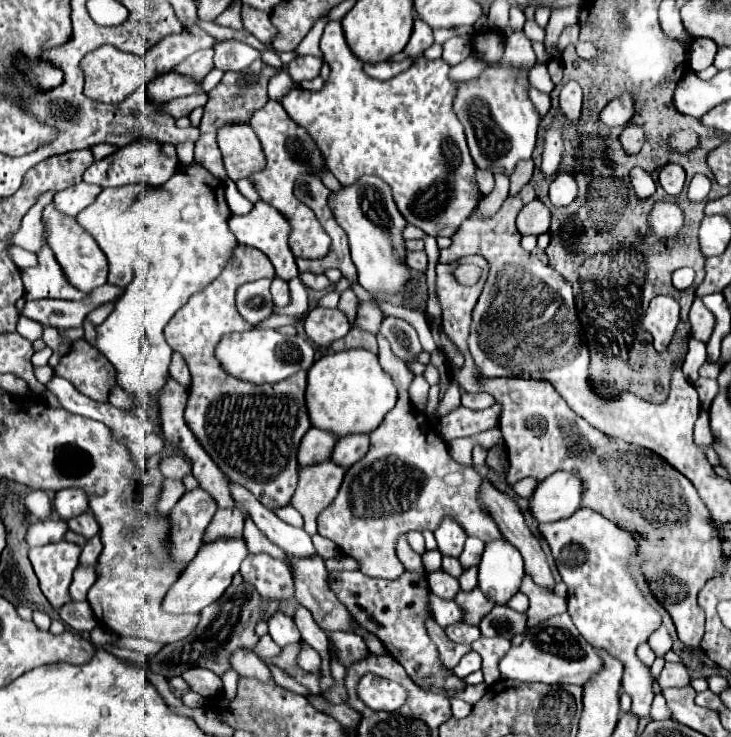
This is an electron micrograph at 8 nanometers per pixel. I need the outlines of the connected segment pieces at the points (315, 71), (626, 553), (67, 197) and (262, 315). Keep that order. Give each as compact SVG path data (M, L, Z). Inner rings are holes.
M305 55L305 57L295 57L289 65L287 65L287 71L291 75L293 81L301 83L305 79L315 79L319 75L319 69L321 69L321 63L323 59L315 57L315 55Z
M585 507L567 519L539 525L539 529L549 547L553 547L557 569L569 589L567 613L571 615L575 627L589 643L593 641L593 647L605 647L623 663L623 691L627 691L633 699L631 711L639 717L647 717L655 693L651 671L637 657L637 647L639 643L647 641L657 625L661 625L661 615L645 599L631 575L631 559L639 553L635 537L603 515ZM629 639L635 639L635 643L629 643Z
M81 181L81 183L73 185L73 187L67 187L67 189L59 191L59 193L55 195L53 205L55 205L55 209L57 209L59 213L75 219L75 217L79 215L79 211L87 209L87 207L97 199L99 193L101 193L101 187L97 187L97 185L87 185L85 181Z
M259 279L245 283L237 289L237 309L251 325L259 325L275 313L275 303L271 299L269 285L271 279Z

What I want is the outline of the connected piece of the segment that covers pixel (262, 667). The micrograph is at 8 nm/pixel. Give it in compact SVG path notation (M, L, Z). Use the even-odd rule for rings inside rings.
M237 651L231 657L231 665L241 677L256 678L263 682L273 679L269 667L257 655L253 655L249 651Z

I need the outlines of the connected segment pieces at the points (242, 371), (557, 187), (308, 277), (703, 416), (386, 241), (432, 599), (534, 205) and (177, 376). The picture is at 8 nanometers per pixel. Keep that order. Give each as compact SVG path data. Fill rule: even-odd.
M251 329L225 335L219 341L215 355L229 375L257 385L283 381L301 369L309 369L315 361L315 349L307 339L301 335L281 335L275 329Z
M557 173L549 186L549 199L554 206L569 205L577 195L577 183L569 173Z
M301 273L299 275L301 277L301 281L309 287L309 289L313 289L313 291L325 291L325 289L329 289L333 283L325 277L325 275L315 275L315 273Z
M703 409L699 413L699 419L695 423L695 443L699 443L699 445L711 445L713 443L713 435L709 431L709 415L707 415L707 409Z
M361 177L355 185L343 187L339 193L331 193L331 209L339 225L345 229L351 247L351 259L357 267L359 285L375 297L391 299L403 295L411 281L411 269L405 261L405 237L403 229L407 221L395 207L391 189L379 177Z
M431 592L429 593L429 605L433 619L435 619L443 629L449 627L449 625L455 623L455 621L461 621L461 617L463 617L461 609L457 607L454 601L450 602L450 605L448 605L446 600L437 597Z
M533 199L519 211L517 229L521 235L541 235L549 231L549 221L549 209L539 199Z
M173 351L173 355L171 355L171 367L169 367L169 373L171 373L171 377L180 385L189 387L191 383L189 369L187 369L187 365L185 365L185 359L183 359L179 353L175 353L175 351Z

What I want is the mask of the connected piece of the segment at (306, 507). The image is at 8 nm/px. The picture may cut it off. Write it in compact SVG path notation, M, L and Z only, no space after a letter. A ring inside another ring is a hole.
M323 461L311 467L303 467L299 473L299 485L291 499L293 507L303 515L305 519L305 531L309 535L317 533L315 519L319 511L331 503L339 491L339 485L343 481L345 467L335 465L335 461Z

